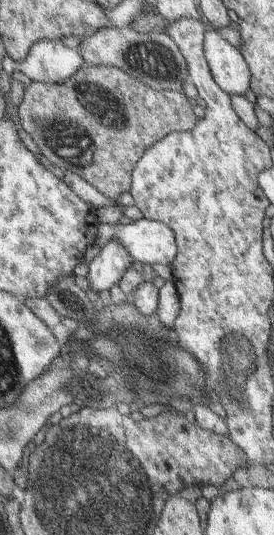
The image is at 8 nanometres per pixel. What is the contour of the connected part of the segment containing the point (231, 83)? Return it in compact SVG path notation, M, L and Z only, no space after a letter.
M214 30L204 33L202 54L213 81L229 95L243 95L249 87L249 68L239 51L221 39Z

